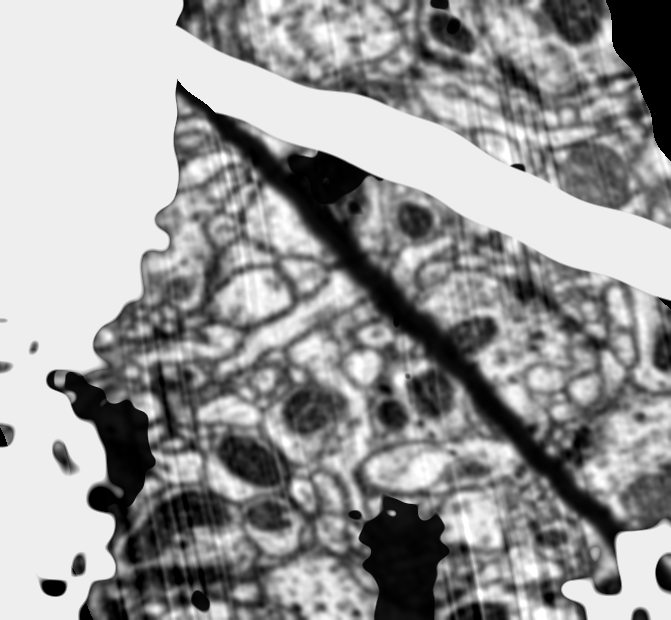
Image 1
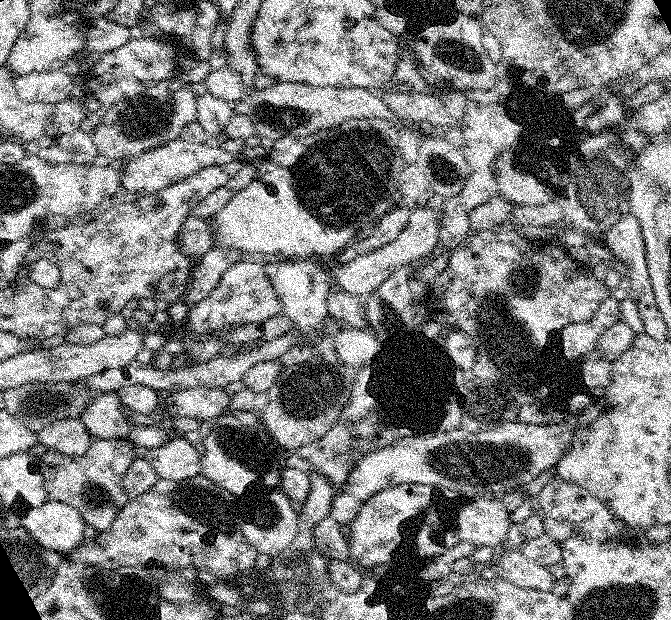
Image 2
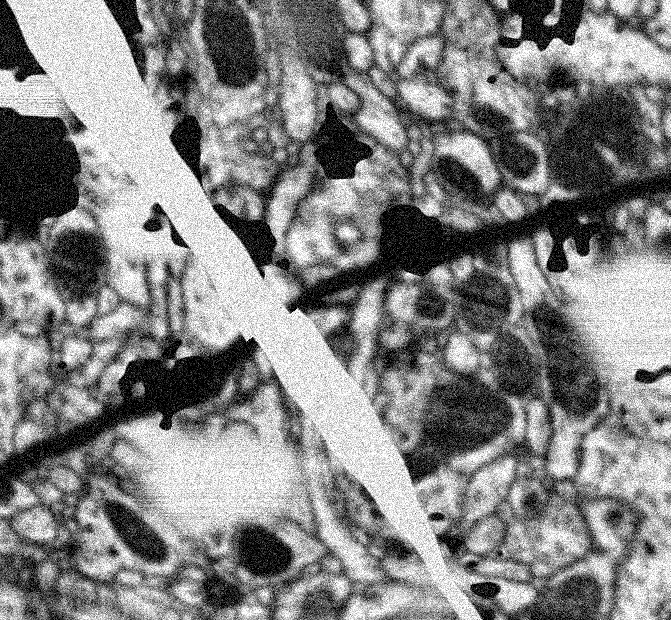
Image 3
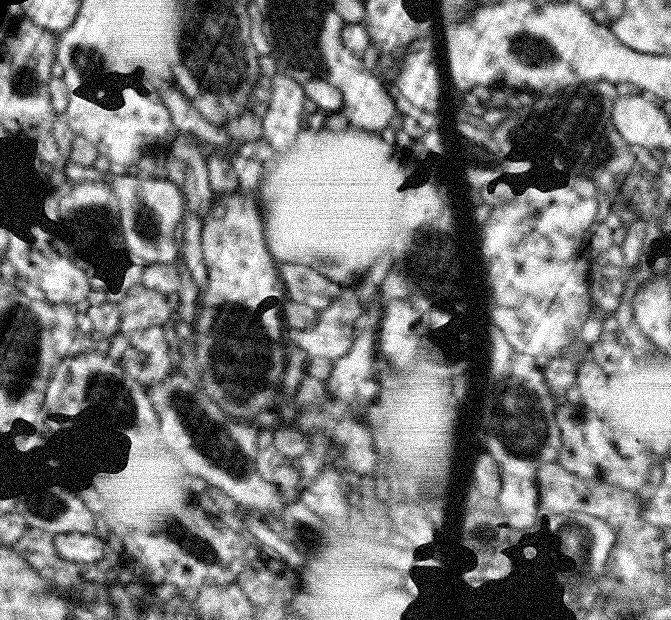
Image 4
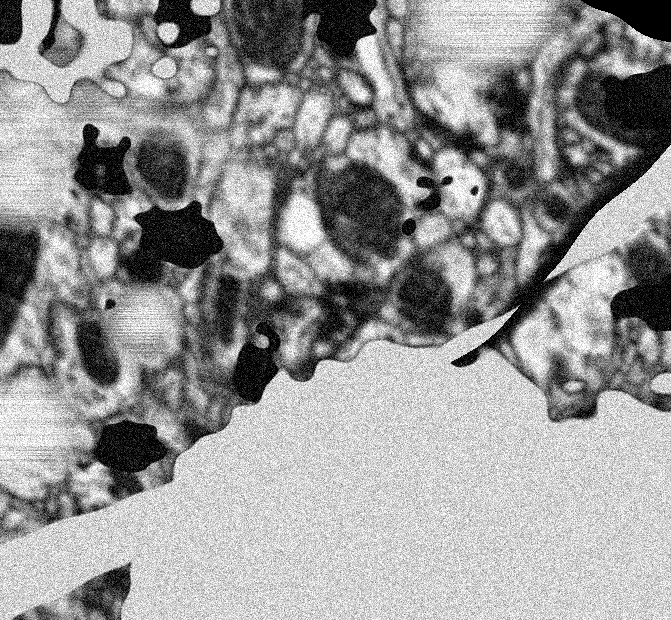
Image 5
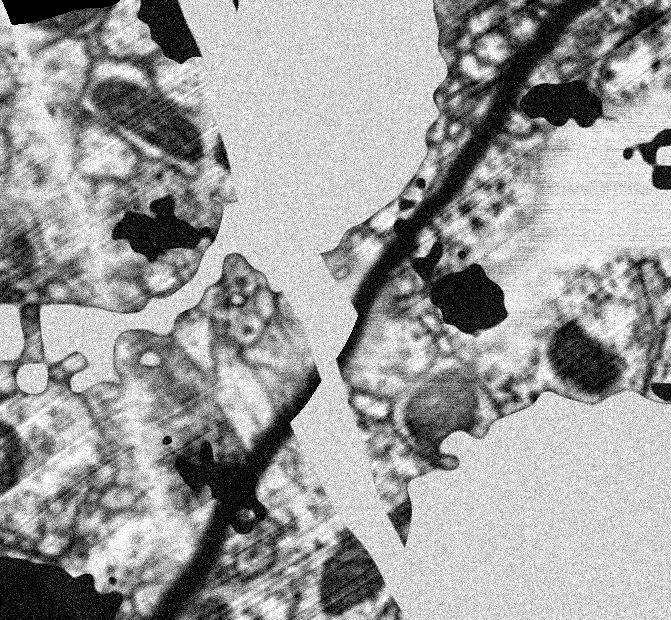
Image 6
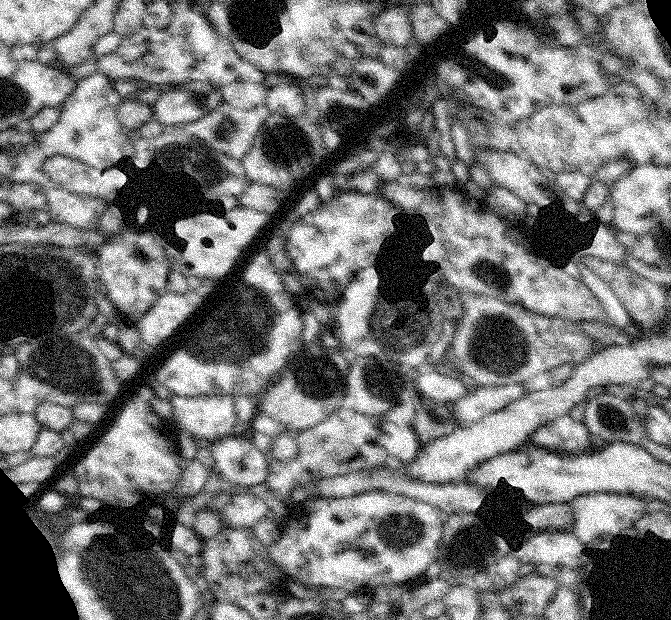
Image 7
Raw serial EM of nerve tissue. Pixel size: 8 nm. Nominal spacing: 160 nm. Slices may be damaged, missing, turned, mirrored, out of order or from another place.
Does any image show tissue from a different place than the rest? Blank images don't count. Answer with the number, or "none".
6

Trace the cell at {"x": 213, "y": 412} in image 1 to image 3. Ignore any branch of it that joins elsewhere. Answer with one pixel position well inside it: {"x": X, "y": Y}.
{"x": 313, "y": 28}

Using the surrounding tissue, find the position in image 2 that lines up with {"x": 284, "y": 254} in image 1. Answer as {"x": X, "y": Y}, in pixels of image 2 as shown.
{"x": 272, "y": 250}

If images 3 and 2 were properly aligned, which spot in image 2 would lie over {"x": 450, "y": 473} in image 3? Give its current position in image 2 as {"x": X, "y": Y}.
{"x": 549, "y": 315}

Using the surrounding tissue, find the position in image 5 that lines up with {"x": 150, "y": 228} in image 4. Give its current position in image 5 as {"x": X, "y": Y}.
{"x": 159, "y": 176}

